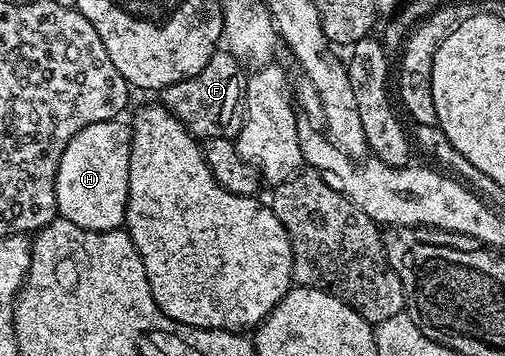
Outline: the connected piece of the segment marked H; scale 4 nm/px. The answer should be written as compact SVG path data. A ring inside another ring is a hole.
M114 119L83 127L83 131L67 143L67 151L63 151L63 159L59 159L55 179L57 211L60 217L75 223L75 227L102 233L120 229L125 224L133 130L123 122Z

